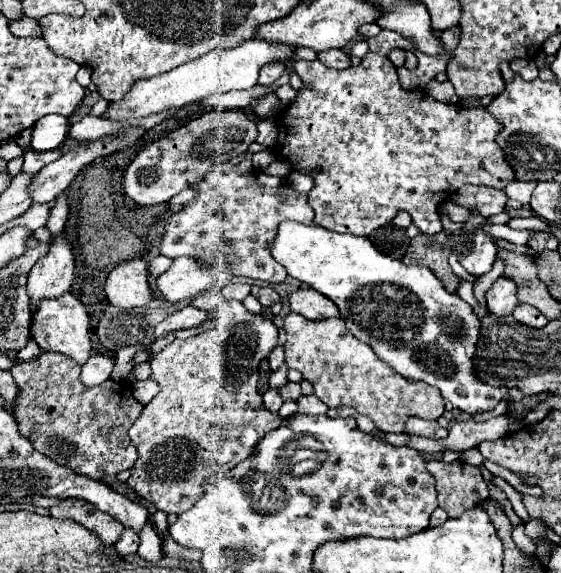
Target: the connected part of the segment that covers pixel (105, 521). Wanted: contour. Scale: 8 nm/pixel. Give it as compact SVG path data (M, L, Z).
M64 499L50 507L50 515L56 519L72 519L84 525L88 531L98 535L104 545L114 545L124 531L124 527L116 523L112 515L98 511L92 503L82 499Z

